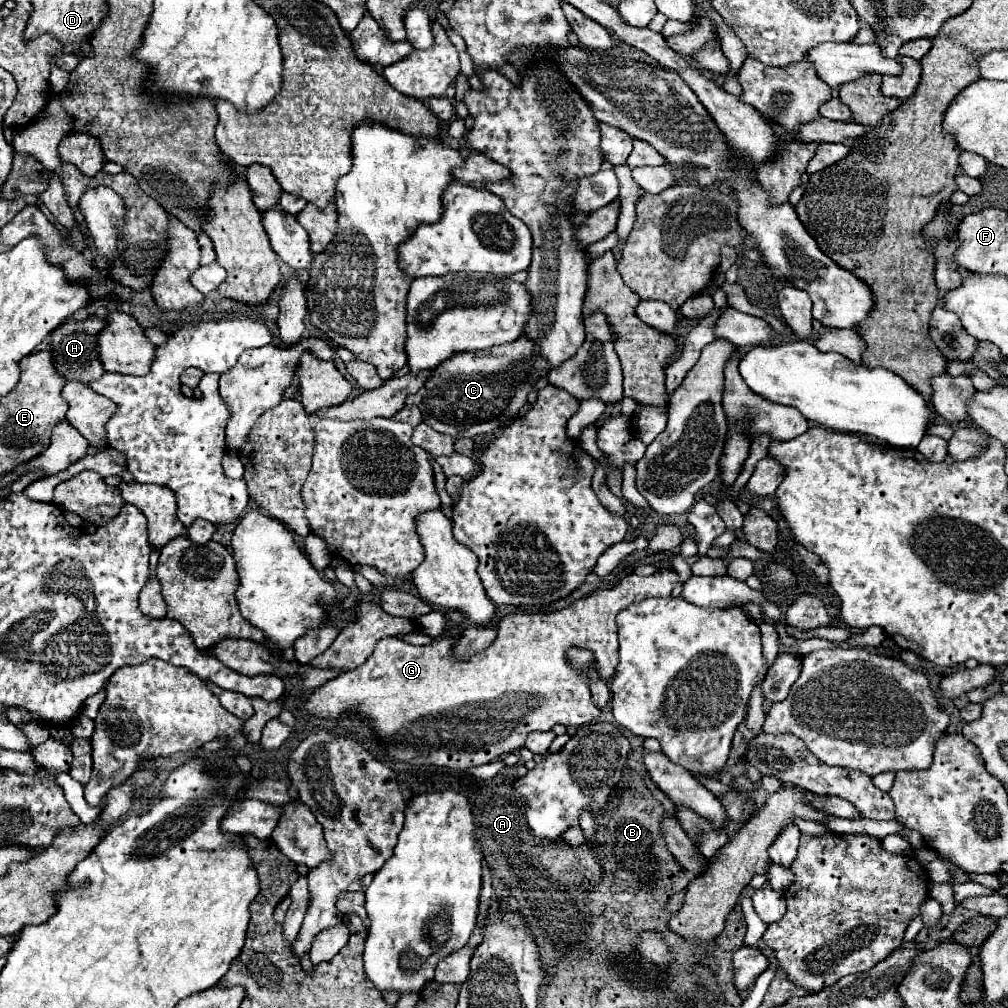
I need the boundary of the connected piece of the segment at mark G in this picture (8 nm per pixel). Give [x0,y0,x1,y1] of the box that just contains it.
[307,570,677,770]

